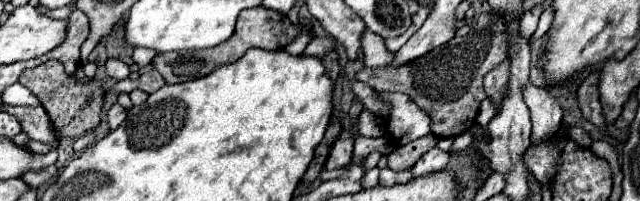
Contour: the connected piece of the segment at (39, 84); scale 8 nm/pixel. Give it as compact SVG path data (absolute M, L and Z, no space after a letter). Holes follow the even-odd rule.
M48 60L36 68L24 70L18 82L30 88L40 98L44 110L50 114L50 120L54 120L54 128L60 138L80 138L100 124L100 108L102 108L104 90L94 80L88 86L82 86L76 80L75 74L64 72L64 66L58 60ZM82 106L86 106L86 110L82 110Z

